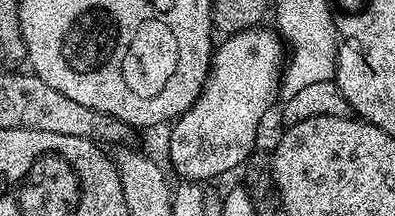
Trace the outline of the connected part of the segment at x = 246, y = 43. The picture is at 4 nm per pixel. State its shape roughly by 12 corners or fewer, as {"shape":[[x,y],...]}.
{"shape":[[260,27],[227,36],[168,159],[216,179],[253,150],[286,47]]}

